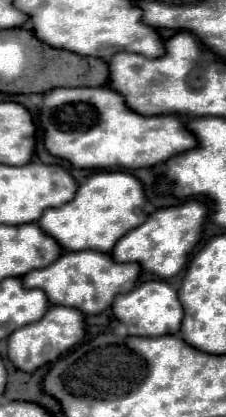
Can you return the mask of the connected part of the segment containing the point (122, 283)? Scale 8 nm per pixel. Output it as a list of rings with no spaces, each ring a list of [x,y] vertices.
[[[61,253],[61,257],[45,269],[29,271],[21,277],[23,287],[41,289],[51,305],[79,309],[83,315],[103,313],[119,293],[127,293],[137,283],[141,269],[137,265],[113,265],[107,253]]]

